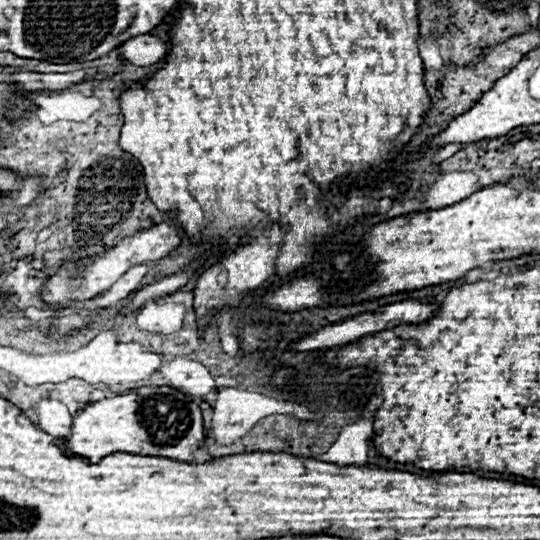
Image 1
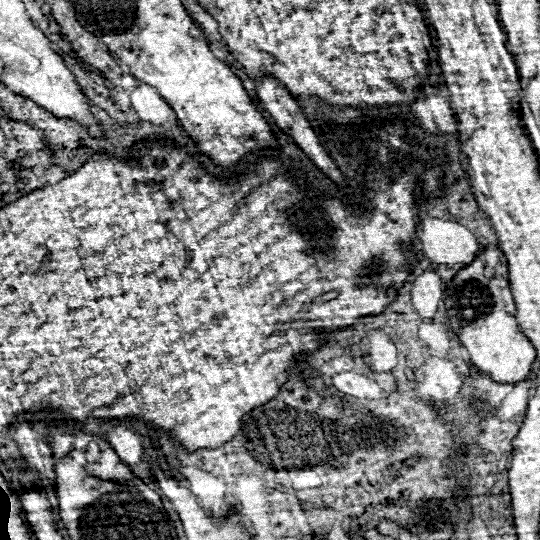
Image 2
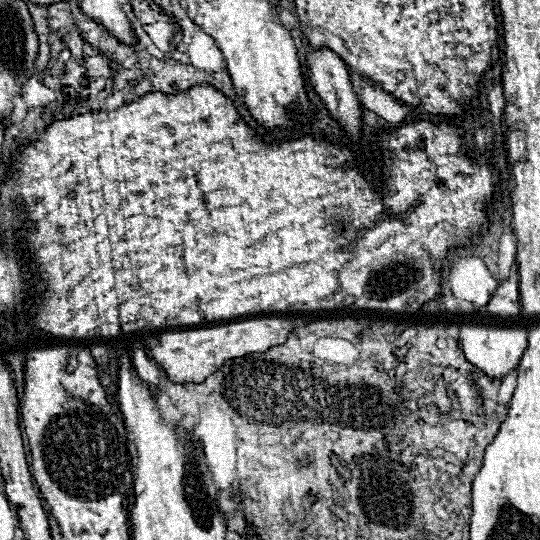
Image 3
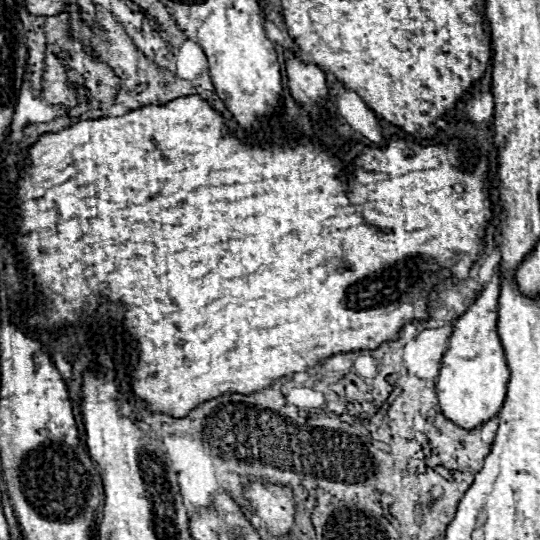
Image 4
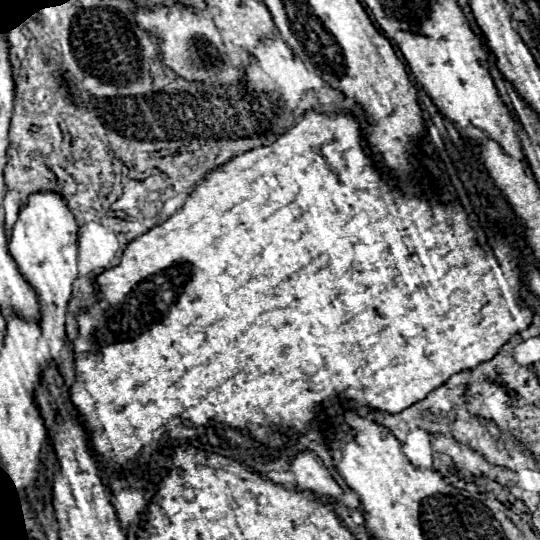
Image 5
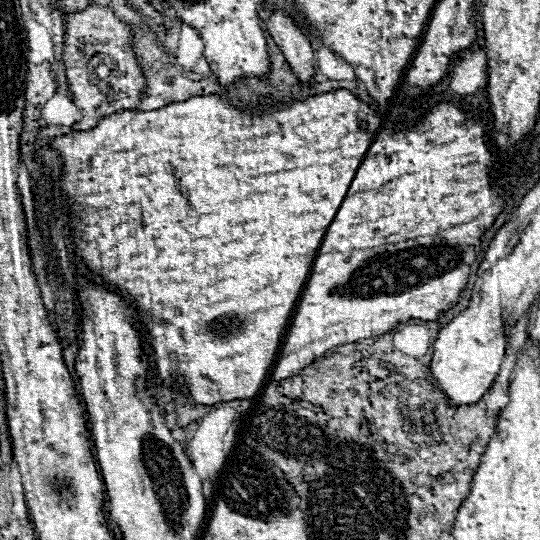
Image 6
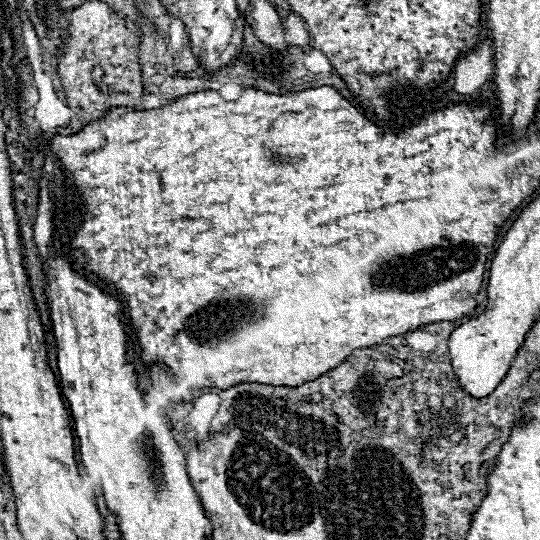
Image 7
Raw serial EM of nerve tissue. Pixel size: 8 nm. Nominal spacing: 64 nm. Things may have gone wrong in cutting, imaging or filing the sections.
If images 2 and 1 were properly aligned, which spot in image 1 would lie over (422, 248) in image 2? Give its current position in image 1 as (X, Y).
(236, 390)

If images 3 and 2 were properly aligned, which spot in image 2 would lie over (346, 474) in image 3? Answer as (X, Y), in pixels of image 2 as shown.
(385, 499)

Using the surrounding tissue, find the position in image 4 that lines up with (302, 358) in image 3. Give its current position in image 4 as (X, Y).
(279, 406)

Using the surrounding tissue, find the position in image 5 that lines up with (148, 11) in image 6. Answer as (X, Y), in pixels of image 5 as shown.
(475, 476)

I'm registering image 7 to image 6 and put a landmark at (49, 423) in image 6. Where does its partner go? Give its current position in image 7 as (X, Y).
(34, 423)

